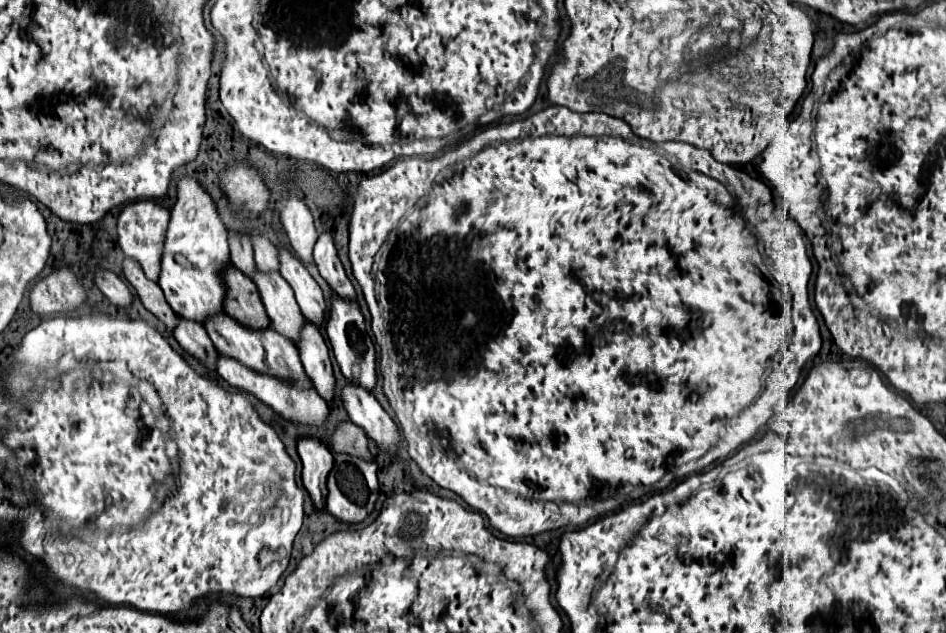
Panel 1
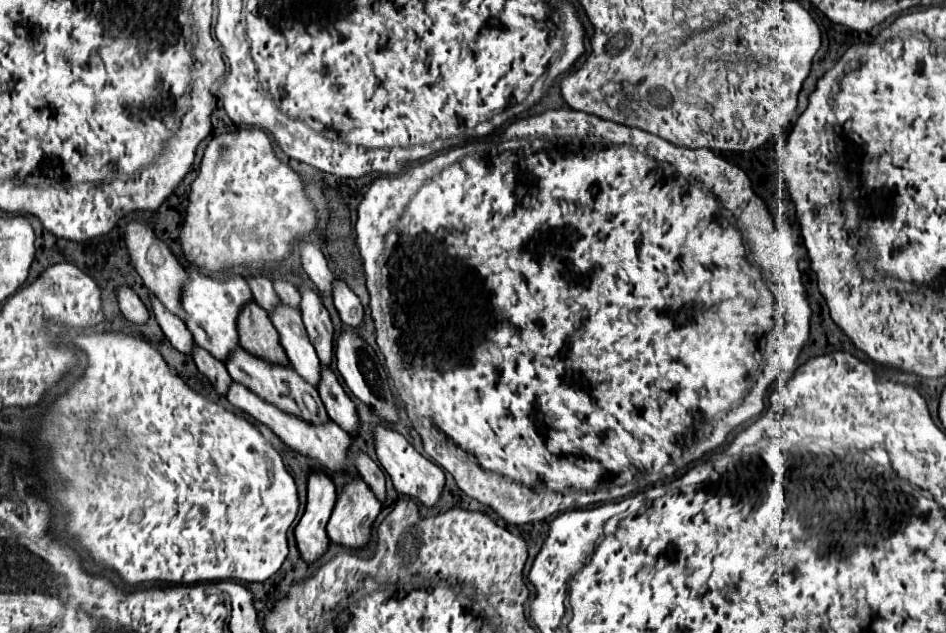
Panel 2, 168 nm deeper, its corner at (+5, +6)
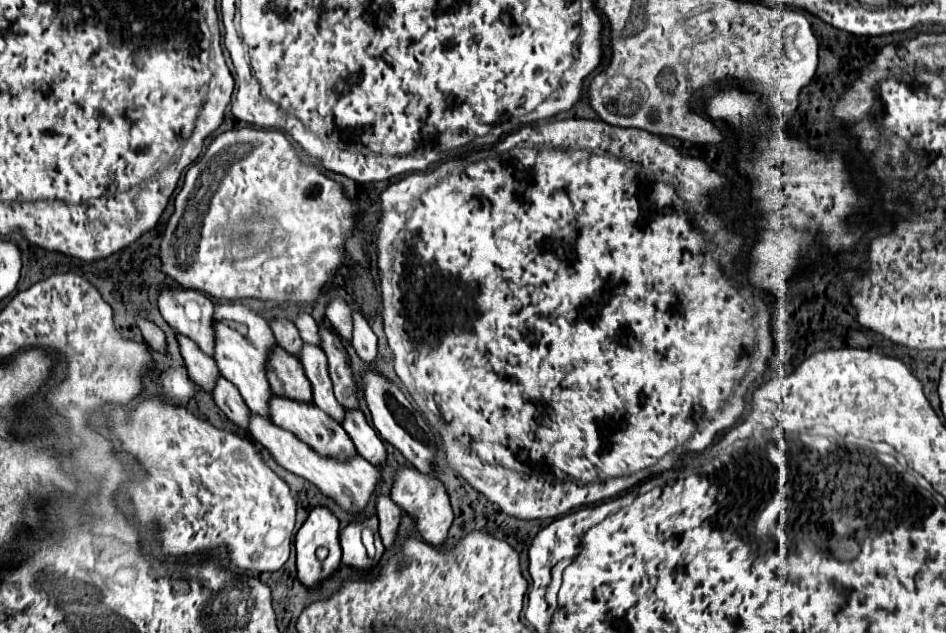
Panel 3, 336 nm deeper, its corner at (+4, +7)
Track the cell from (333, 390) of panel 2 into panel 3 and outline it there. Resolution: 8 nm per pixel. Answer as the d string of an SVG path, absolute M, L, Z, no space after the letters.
M347 408L341 426L353 440L357 452L363 454L363 458L367 458L373 466L381 466L385 462L385 446L379 434L367 424L365 414L359 408Z

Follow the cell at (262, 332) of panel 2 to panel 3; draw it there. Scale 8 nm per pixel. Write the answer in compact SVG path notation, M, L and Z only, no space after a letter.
M275 344L269 354L267 380L275 394L311 402L311 386L299 358L283 350L279 344Z

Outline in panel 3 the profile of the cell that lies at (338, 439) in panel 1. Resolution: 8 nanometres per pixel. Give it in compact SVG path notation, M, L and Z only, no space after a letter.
M383 494L377 496L375 506L377 506L377 516L379 516L381 540L383 540L385 548L391 548L395 544L397 526L399 526L399 518L401 518L401 508L389 496L383 496Z

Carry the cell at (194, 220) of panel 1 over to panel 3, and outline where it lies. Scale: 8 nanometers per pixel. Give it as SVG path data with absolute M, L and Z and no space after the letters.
M217 302L213 314L213 330L215 330L213 358L217 362L219 372L237 386L249 410L255 410L257 414L267 414L267 400L271 396L271 388L265 376L265 362L275 342L269 324L265 322L265 318L259 316L257 310L249 308L247 304Z

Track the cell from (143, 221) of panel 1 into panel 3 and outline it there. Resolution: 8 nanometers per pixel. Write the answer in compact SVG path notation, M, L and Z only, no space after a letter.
M187 288L161 290L159 310L169 326L195 340L205 354L211 354L213 302L205 294Z

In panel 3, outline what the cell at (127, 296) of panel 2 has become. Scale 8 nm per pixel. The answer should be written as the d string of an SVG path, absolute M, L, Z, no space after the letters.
M135 316L135 324L141 330L145 342L155 348L155 350L165 350L165 334L151 322L151 320L143 320L141 316Z

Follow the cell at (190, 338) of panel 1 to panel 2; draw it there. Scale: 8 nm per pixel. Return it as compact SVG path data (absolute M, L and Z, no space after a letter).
M194 347L194 363L198 367L198 371L208 377L208 381L212 383L212 387L216 389L218 395L226 395L226 391L230 389L232 377L228 375L226 367L222 361L214 359L208 351L202 351L200 347Z

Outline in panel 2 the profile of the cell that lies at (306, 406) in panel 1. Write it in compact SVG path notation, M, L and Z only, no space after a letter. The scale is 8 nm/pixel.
M232 383L226 399L230 401L230 405L238 407L240 411L244 411L250 417L254 417L258 423L264 423L268 429L272 429L272 433L276 433L286 447L290 447L292 451L296 451L296 453L300 453L300 455L304 455L308 459L318 461L320 467L326 469L326 473L330 473L330 475L332 473L346 473L346 457L348 457L348 451L352 447L352 439L336 423L332 423L332 421L326 423L326 425L310 425L310 423L304 423L298 417L288 415L288 413L276 409L274 405L262 401L258 395L254 395L252 391L248 391L240 383Z

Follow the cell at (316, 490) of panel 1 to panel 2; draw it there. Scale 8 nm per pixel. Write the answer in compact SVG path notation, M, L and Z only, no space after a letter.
M312 473L308 479L308 503L300 523L294 529L300 557L306 563L318 561L330 545L326 523L336 503L336 489L328 475Z

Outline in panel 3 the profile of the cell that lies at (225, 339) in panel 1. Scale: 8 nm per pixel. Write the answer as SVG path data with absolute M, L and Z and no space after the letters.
M271 396L269 398L269 416L277 426L283 426L285 430L293 432L297 438L307 442L313 450L319 450L321 454L333 456L333 458L347 458L347 454L355 454L355 446L347 432L341 428L337 420L333 420L329 414L323 414L319 406L313 402L299 402L285 396Z

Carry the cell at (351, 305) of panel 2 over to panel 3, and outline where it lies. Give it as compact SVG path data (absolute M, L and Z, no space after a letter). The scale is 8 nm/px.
M353 312L353 338L351 338L353 348L361 356L363 362L371 364L377 358L377 336L371 330L367 318L361 312Z

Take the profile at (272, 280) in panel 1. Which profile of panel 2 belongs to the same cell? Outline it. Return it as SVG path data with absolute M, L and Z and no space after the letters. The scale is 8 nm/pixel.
M278 303L276 307L278 311L274 313L272 325L276 327L276 331L280 333L280 343L294 367L294 371L302 377L308 379L310 385L318 387L318 367L320 367L320 359L306 335L302 317L298 315L298 311Z

